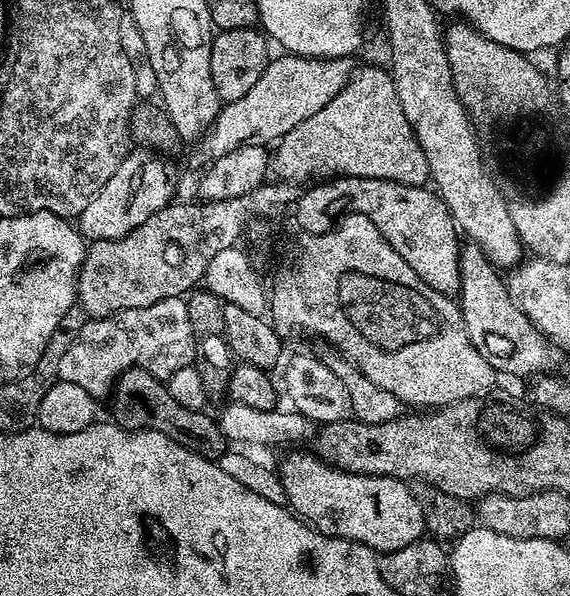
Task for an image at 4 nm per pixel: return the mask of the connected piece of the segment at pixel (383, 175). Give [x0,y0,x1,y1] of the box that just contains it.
[270,67,430,188]

